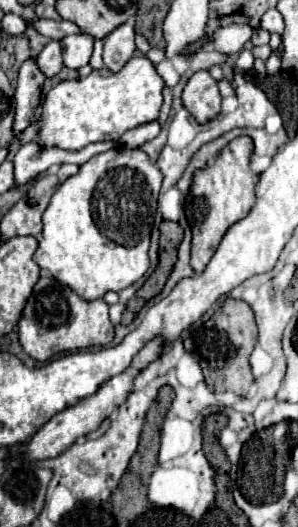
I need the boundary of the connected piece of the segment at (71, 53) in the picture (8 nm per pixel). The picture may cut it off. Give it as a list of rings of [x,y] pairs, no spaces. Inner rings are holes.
[[[78,34],[78,36],[68,36],[60,40],[62,50],[64,50],[64,66],[66,68],[82,68],[88,64],[92,56],[92,44],[94,38],[88,34]]]

